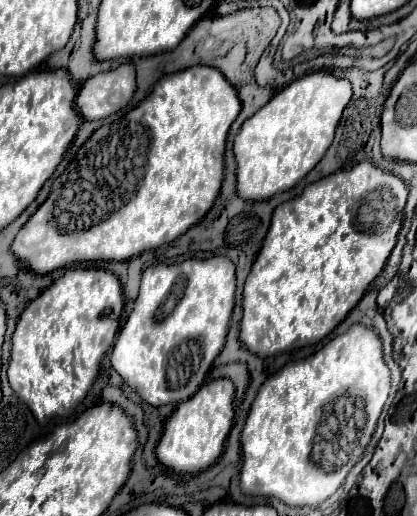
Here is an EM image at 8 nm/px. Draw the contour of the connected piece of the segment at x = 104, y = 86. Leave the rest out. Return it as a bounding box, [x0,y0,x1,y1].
[76,65,136,119]

